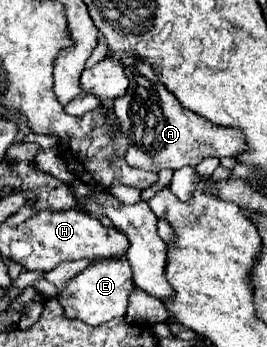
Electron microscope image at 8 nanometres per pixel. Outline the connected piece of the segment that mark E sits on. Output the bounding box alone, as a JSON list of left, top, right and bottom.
[58,260,134,326]

